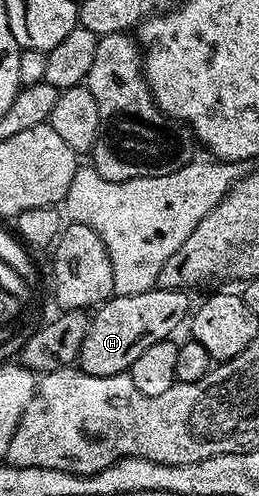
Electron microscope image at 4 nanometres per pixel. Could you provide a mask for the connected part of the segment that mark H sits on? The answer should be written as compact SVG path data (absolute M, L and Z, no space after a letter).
M155 287L144 291L140 295L132 295L131 297L119 297L117 295L105 301L103 305L97 306L96 312L89 318L90 326L84 335L84 343L78 352L77 364L88 375L116 375L129 370L132 363L136 363L136 359L148 347L152 347L152 343L160 343L167 339L173 338L174 332L178 329L178 324L187 320L188 314L191 312L190 305L191 294L180 289L164 289Z

